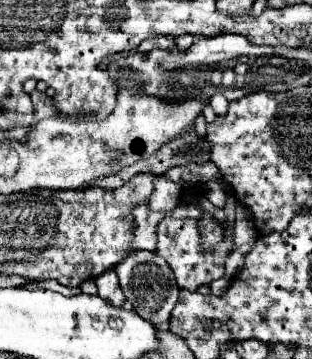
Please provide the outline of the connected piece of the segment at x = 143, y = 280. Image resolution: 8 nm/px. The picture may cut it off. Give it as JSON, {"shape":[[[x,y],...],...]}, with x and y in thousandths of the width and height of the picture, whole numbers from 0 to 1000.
{"shape":[[[436,696],[436,702],[410,708],[372,741],[372,763],[385,774],[385,797],[397,808],[404,836],[423,841],[429,864],[442,875],[455,875],[455,886],[481,886],[481,897],[494,897],[500,908],[545,891],[545,869],[558,864],[558,852],[571,841],[577,808],[571,808],[571,791],[564,791],[564,774],[558,774],[545,741],[500,702]]]}

